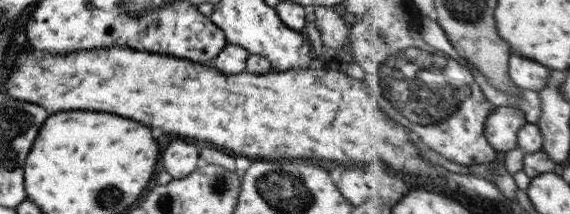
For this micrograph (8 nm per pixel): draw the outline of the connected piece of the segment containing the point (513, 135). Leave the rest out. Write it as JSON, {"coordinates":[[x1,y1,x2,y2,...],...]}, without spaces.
{"coordinates":[[496,106,494,113,489,116,486,134,499,153,508,153,520,147,520,131,529,123,525,111,513,106]]}

